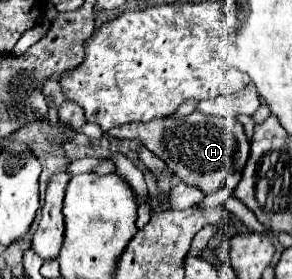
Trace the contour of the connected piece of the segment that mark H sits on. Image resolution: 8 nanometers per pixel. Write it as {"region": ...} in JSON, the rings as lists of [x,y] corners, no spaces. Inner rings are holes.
{"region":[[[201,111],[177,119],[175,113],[167,119],[153,119],[149,123],[129,123],[109,131],[119,139],[135,139],[145,145],[153,155],[167,163],[167,169],[183,183],[201,189],[203,193],[217,191],[229,173],[229,169],[243,169],[249,157],[249,143],[243,125],[233,117],[213,117]]]}

